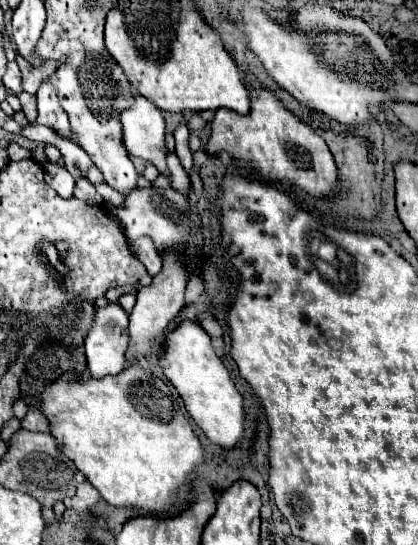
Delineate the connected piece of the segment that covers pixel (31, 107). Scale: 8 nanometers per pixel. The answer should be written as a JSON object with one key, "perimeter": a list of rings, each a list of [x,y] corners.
{"perimeter":[[[27,92],[17,93],[16,96],[21,102],[23,112],[28,122],[33,123],[38,114],[36,97]]]}

